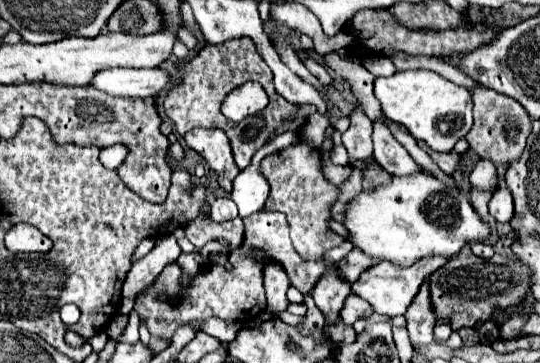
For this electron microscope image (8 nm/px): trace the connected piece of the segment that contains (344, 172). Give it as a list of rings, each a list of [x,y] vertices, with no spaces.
[[[322,151],[322,159],[324,159],[324,177],[332,183],[332,185],[340,185],[342,181],[346,181],[350,177],[352,167],[342,167],[342,165],[334,165],[330,161],[328,151]]]

